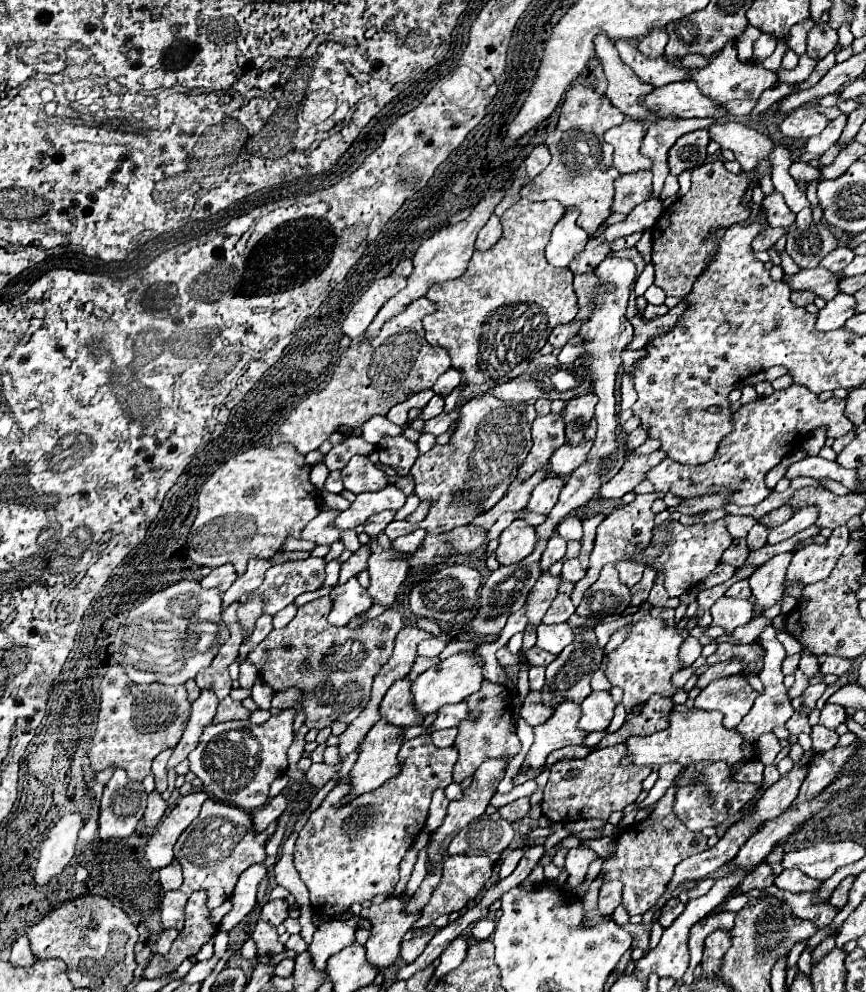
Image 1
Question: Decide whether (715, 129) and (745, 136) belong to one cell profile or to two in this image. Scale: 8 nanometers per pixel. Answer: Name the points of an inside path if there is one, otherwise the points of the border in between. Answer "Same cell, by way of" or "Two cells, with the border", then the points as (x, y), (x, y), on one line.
Same cell, by way of (730, 134)

